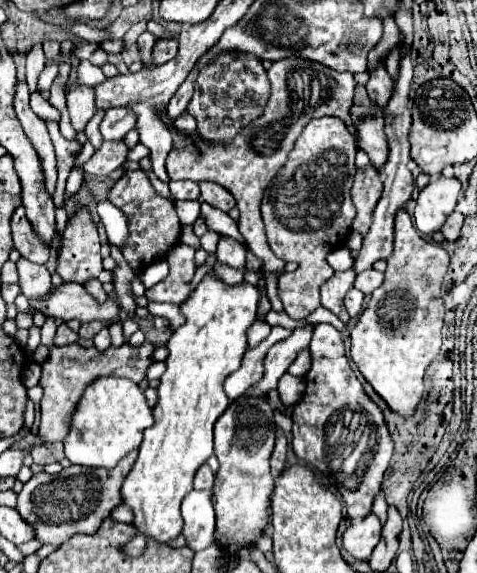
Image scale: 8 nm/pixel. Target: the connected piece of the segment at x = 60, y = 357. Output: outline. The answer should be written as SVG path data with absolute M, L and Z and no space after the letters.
M145 340L141 346L131 346L123 344L119 348L109 348L105 354L101 354L95 348L83 348L77 342L67 344L67 346L53 346L47 362L41 366L43 376L41 376L41 386L45 390L41 398L41 428L39 428L39 438L43 442L59 442L69 434L69 420L73 414L73 408L77 406L83 390L97 378L105 374L115 374L123 378L131 378L133 382L141 382L147 374L147 368L153 364L153 352L155 346Z

